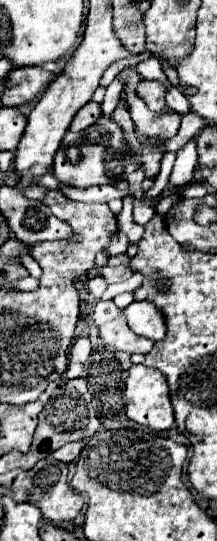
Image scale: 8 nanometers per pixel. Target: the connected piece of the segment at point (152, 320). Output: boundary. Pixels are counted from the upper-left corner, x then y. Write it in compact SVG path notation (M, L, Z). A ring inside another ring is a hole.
M134 301L124 309L130 329L150 341L162 341L166 337L164 313L150 301Z

